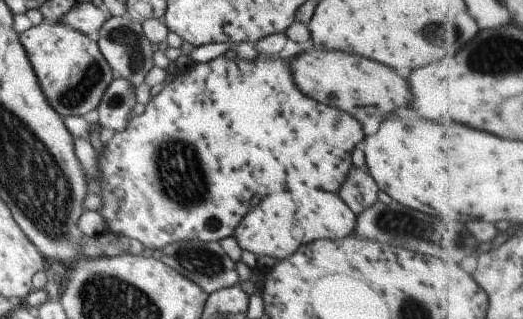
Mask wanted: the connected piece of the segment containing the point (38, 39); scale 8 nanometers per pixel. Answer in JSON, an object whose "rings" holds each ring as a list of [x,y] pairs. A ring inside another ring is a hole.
{"rings":[[[44,19],[24,30],[20,41],[48,103],[58,115],[81,116],[97,107],[111,82],[112,74],[95,41],[69,25]]]}

